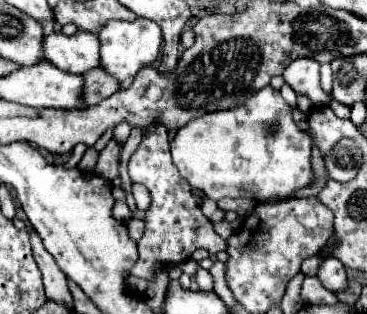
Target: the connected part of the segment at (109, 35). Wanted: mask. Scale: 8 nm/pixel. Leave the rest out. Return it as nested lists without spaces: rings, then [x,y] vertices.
[[[136,18],[134,22],[110,20],[98,32],[98,40],[100,40],[100,68],[106,70],[106,74],[118,78],[118,82],[122,82],[134,76],[144,66],[154,64],[162,44],[162,30],[156,22],[150,22],[148,18]]]

